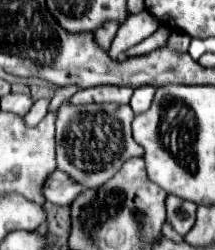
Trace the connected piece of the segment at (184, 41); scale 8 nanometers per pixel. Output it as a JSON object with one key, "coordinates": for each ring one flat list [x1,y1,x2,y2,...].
{"coordinates":[[173,31,173,33,169,35,169,39,167,39,165,47,167,47,167,49,171,49,171,51,177,51,177,53,187,53,189,41,191,41,191,37,189,37,189,35,185,35,183,31]]}

